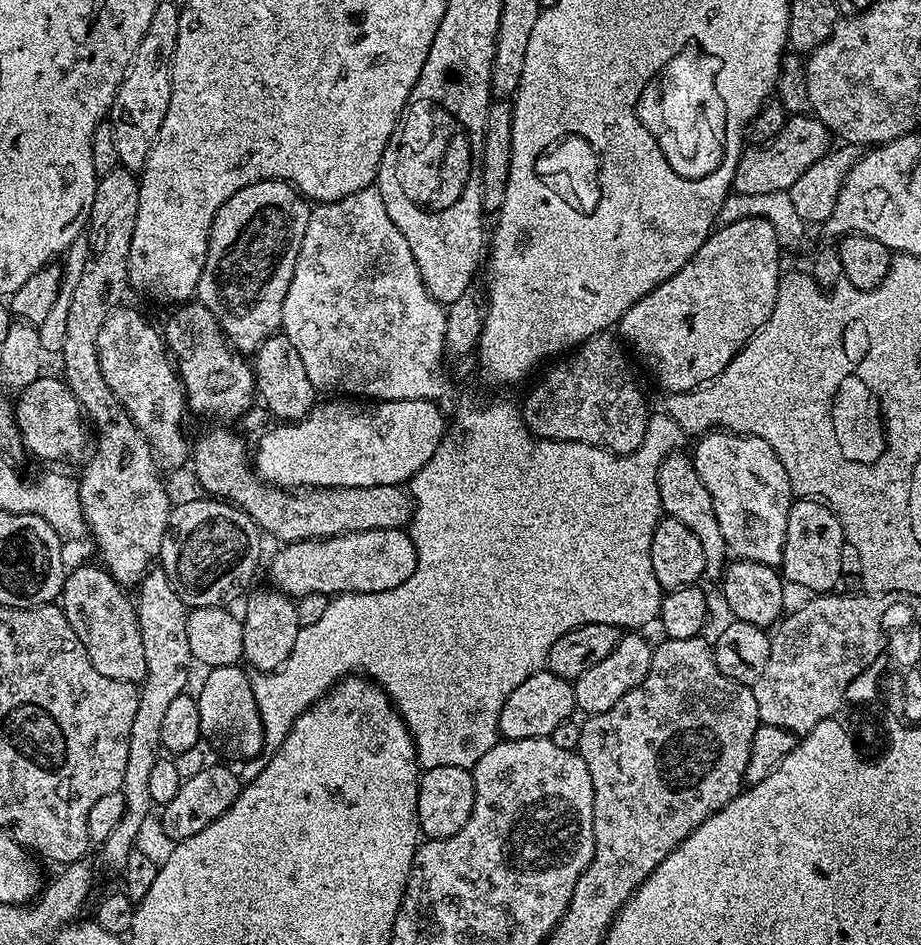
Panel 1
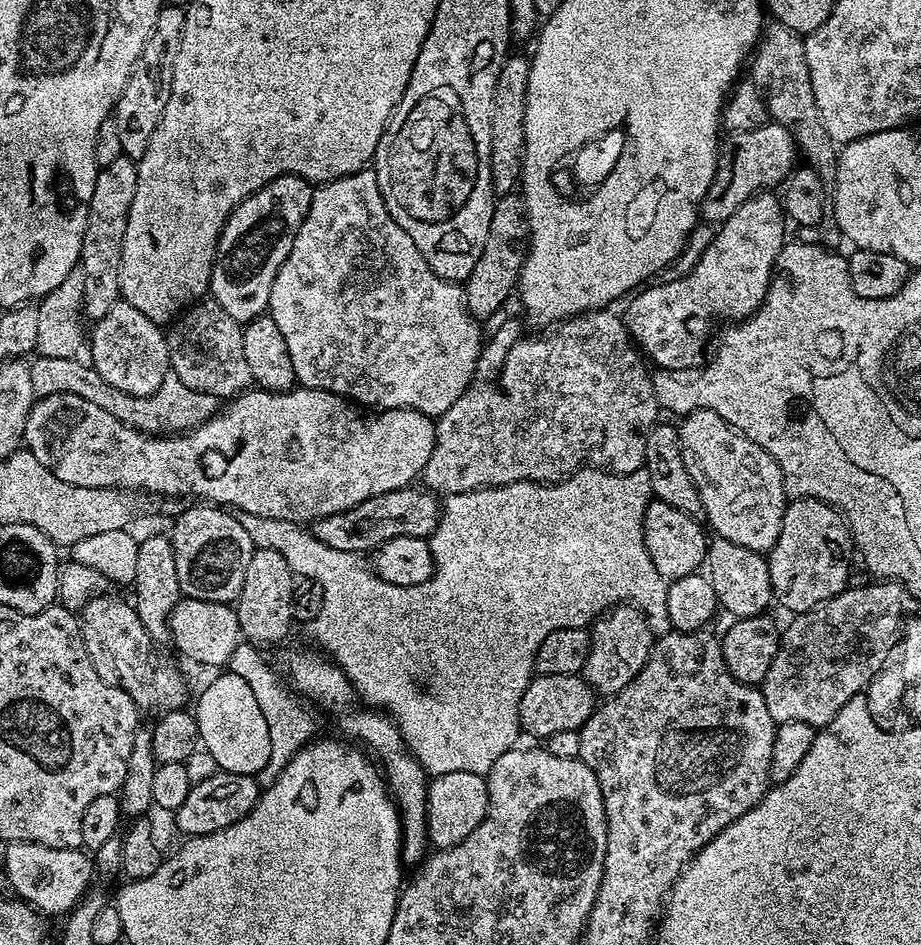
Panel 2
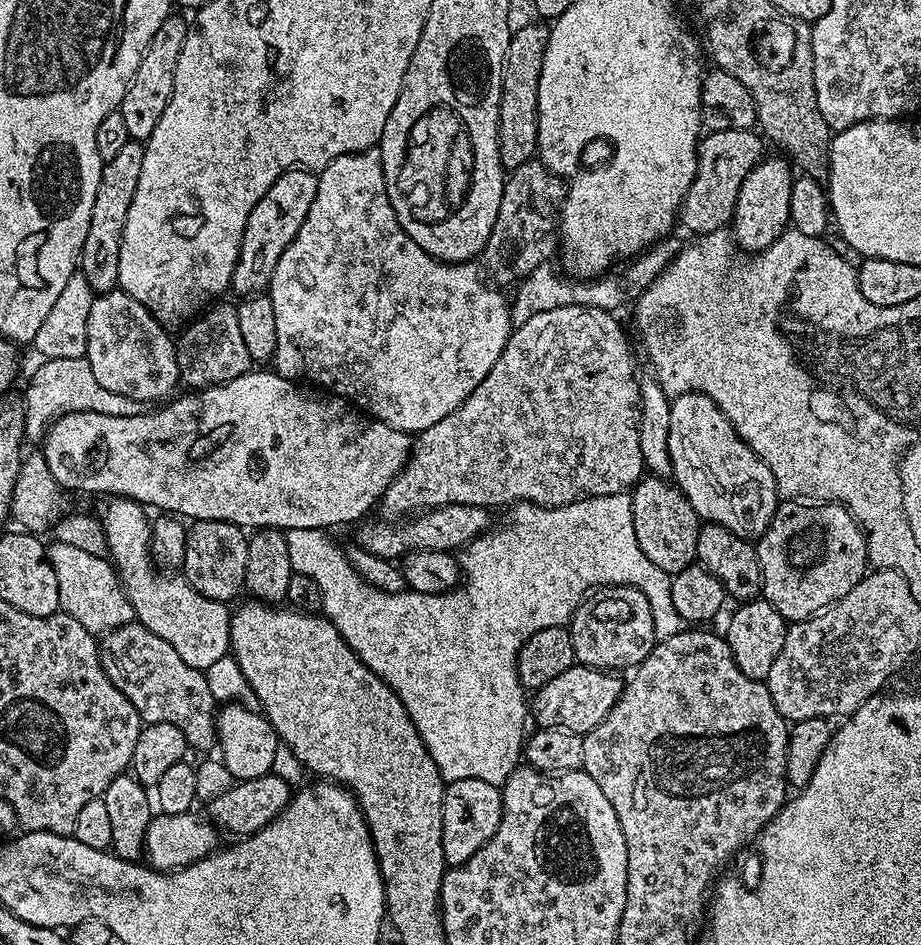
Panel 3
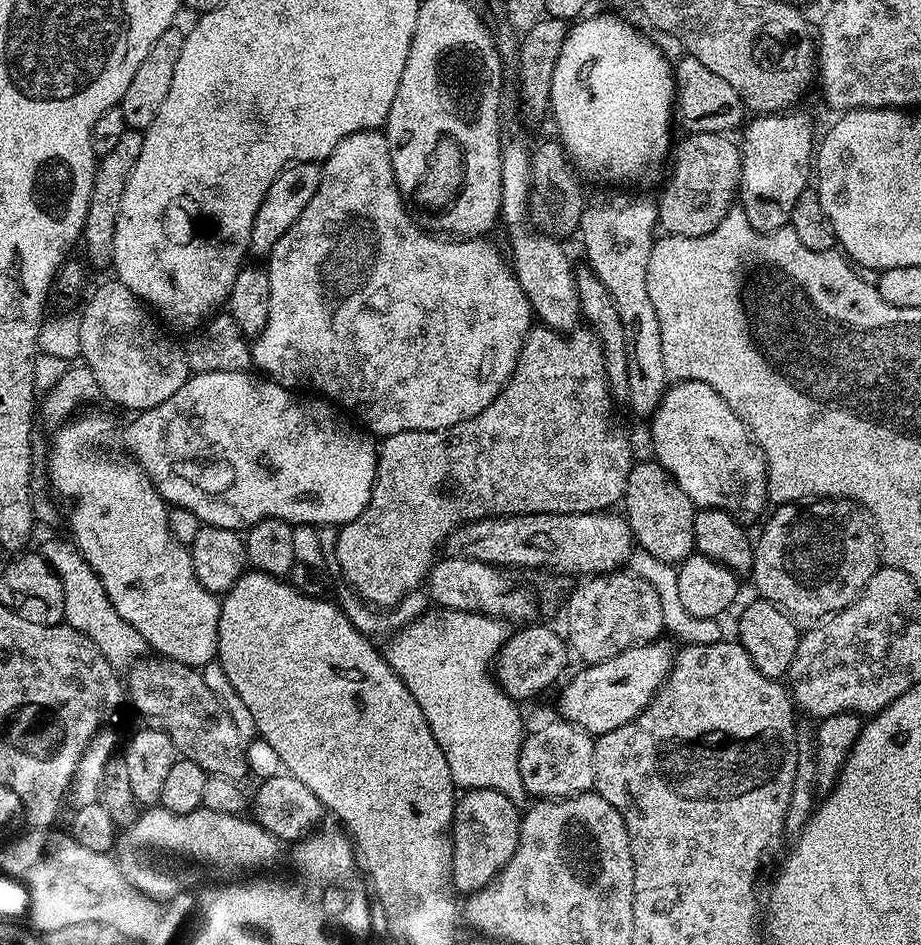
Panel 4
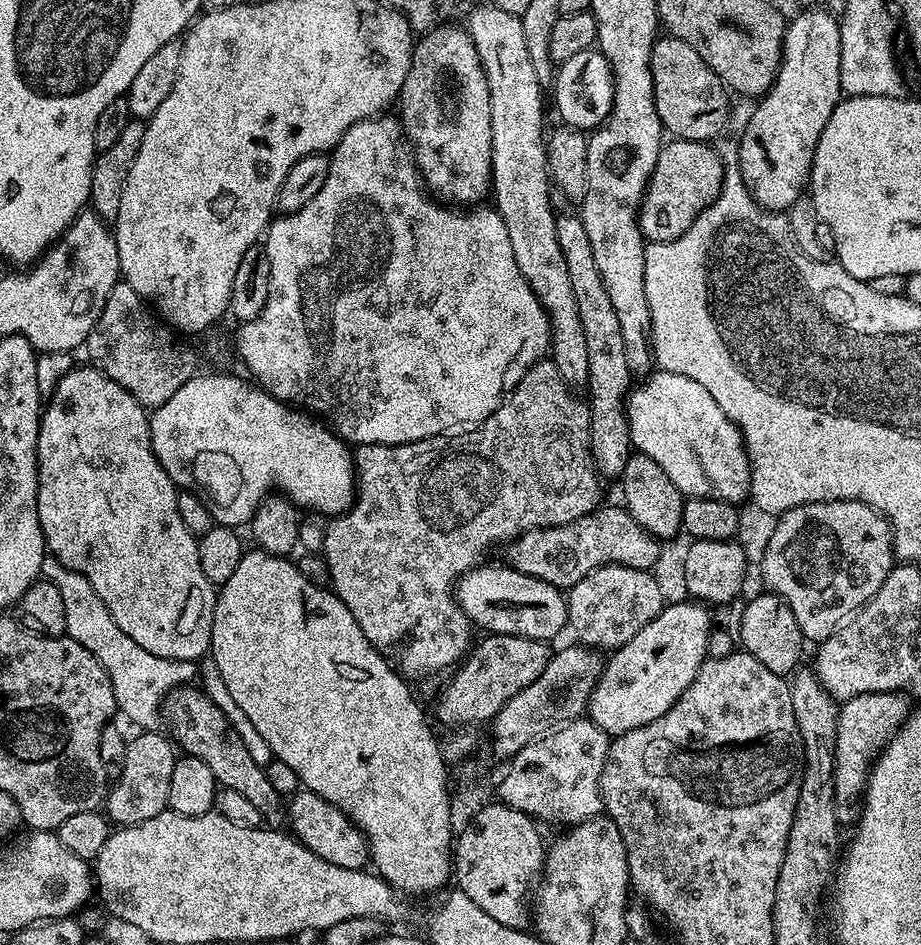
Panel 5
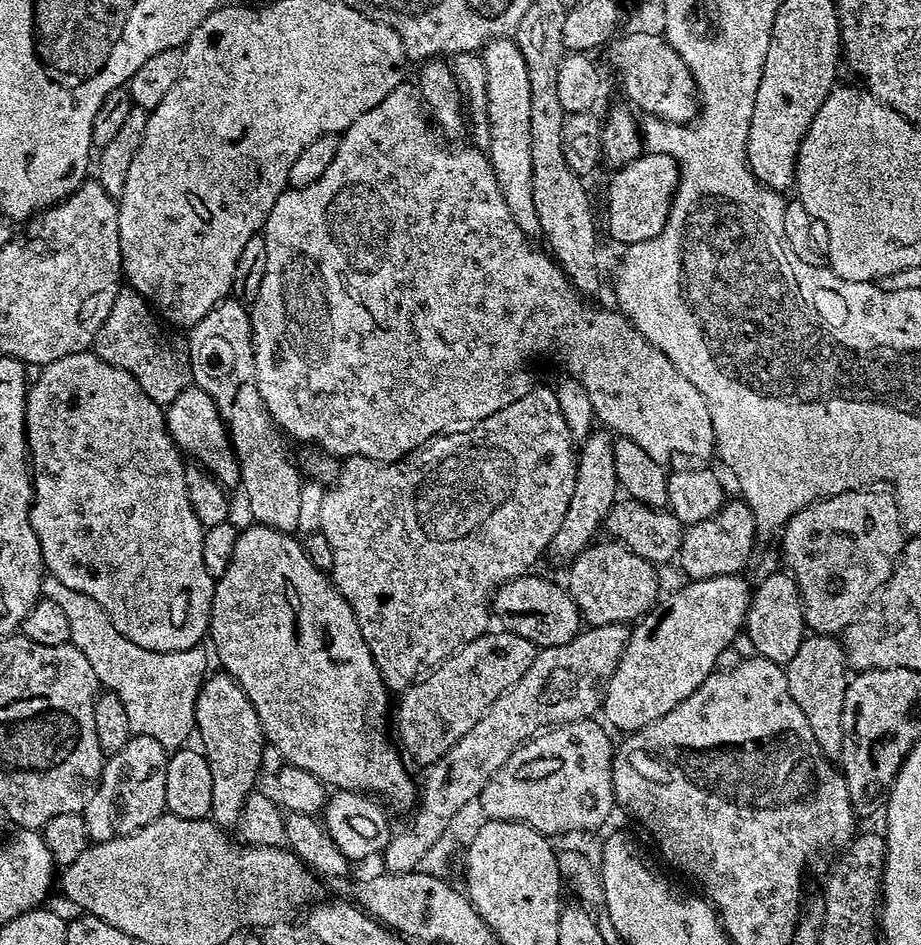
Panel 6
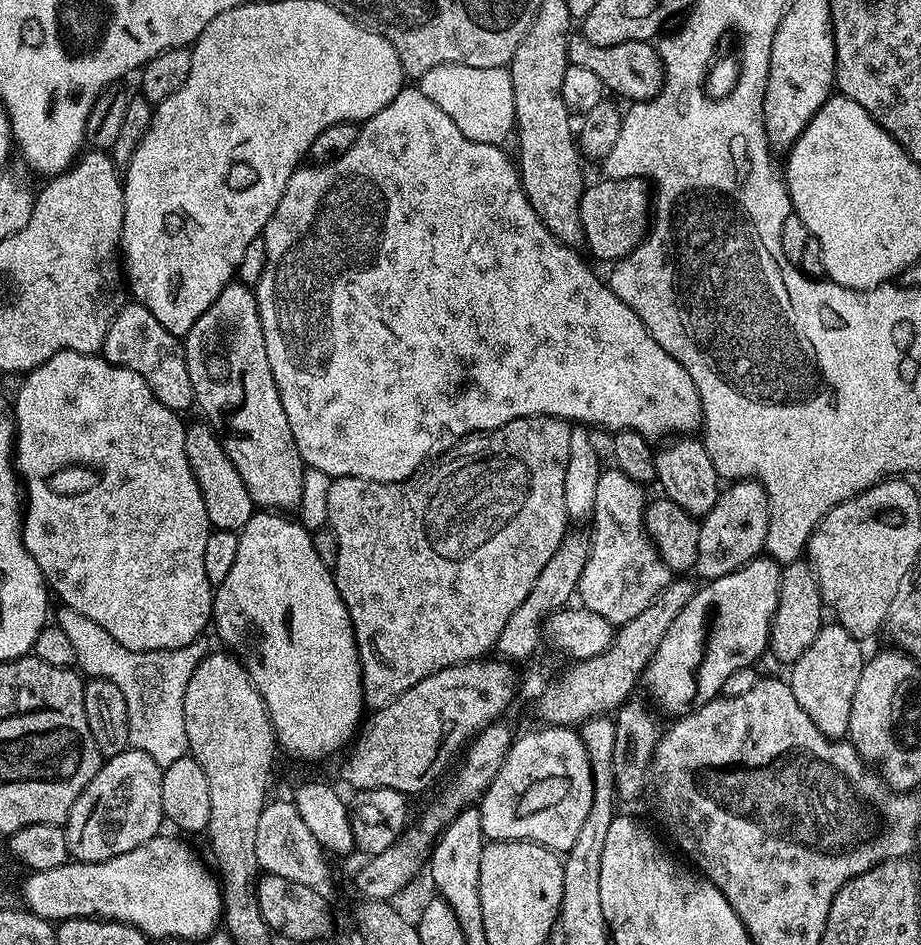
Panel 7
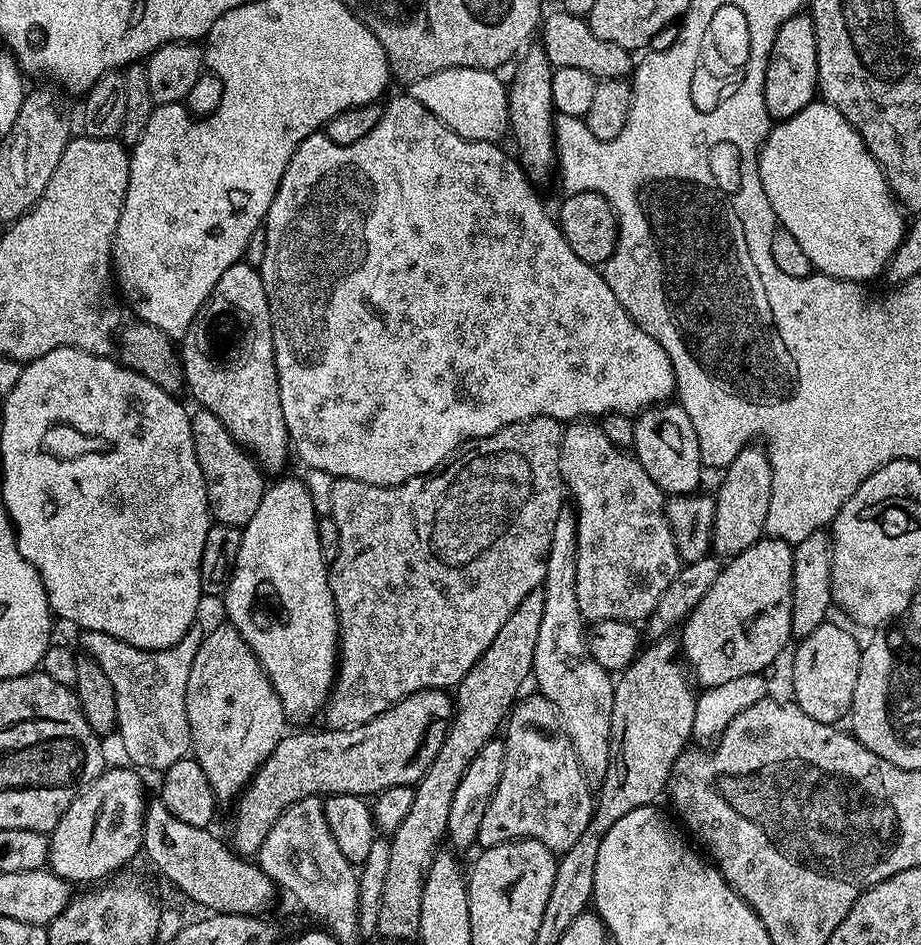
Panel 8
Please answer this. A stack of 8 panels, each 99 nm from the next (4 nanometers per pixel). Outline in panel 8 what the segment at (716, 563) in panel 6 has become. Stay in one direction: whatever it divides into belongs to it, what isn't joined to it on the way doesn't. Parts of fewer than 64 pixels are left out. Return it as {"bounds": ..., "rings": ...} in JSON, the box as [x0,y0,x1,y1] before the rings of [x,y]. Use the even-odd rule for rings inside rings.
{"bounds":[712,447,774,558],"rings":[[[763,447],[744,448],[723,469],[724,481],[720,489],[714,492],[716,514],[712,531],[712,546],[715,555],[721,558],[737,556],[742,550],[754,546],[765,535],[766,514],[770,514],[770,498],[774,495],[772,486],[772,467],[768,453]]]}

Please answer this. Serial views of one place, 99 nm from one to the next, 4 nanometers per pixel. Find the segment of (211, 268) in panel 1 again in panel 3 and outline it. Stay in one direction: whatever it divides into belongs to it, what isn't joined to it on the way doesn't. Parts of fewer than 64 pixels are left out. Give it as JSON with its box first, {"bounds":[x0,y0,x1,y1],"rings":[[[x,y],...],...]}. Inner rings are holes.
{"bounds":[230,168,318,294],"rings":[[[289,168],[270,186],[270,190],[250,210],[250,218],[246,222],[246,230],[242,234],[240,253],[234,266],[234,274],[230,285],[231,291],[240,294],[260,294],[267,289],[274,266],[278,266],[278,258],[290,246],[294,234],[302,226],[306,214],[310,214],[310,202],[314,202],[314,194],[318,194],[317,173],[307,168]]]}

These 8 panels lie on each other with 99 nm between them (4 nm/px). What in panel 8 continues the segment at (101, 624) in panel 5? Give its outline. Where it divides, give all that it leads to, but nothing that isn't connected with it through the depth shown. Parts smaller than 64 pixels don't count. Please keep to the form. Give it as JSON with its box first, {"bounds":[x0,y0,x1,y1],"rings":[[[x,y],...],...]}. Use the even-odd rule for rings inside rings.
{"bounds":[80,626,205,770],"rings":[[[193,626],[174,646],[157,652],[135,648],[110,634],[81,631],[80,644],[85,653],[102,668],[114,686],[117,702],[116,728],[120,744],[128,755],[127,763],[137,769],[163,770],[185,759],[192,748],[192,735],[186,718],[186,678],[194,666],[194,654],[204,641],[205,629]]]}

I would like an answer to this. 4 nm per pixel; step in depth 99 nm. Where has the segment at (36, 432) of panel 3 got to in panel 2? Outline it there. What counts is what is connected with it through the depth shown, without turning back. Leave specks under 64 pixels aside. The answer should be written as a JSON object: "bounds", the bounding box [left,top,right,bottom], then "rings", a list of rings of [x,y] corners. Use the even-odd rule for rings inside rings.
{"bounds":[30,355,222,435],"rings":[[[37,355],[30,362],[30,378],[33,379],[37,397],[72,393],[106,410],[123,425],[148,435],[173,435],[192,431],[193,428],[208,421],[210,417],[217,415],[222,406],[221,397],[192,390],[186,386],[171,366],[163,375],[162,385],[158,386],[154,394],[133,396],[110,386],[89,363],[80,361],[81,359],[78,358],[48,358]]]}

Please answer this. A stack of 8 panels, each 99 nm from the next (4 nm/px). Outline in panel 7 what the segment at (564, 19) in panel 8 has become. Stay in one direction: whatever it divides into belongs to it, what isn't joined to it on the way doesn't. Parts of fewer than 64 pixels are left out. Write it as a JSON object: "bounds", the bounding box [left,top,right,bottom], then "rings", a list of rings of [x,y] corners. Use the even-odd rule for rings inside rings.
{"bounds":[568,34,664,102],"rings":[[[572,34],[568,38],[568,63],[592,71],[609,93],[617,92],[618,95],[625,96],[625,101],[628,102],[652,99],[658,95],[660,85],[664,83],[664,63],[660,61],[659,51],[647,40],[631,40],[614,46],[594,46],[594,42],[590,42],[583,34]]]}

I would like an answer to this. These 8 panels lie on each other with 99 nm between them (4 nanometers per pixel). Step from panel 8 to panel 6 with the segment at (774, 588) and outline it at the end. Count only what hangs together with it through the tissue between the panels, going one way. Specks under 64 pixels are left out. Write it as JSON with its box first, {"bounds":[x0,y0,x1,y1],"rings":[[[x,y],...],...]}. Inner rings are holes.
{"bounds":[602,574,753,734],"rings":[[[737,574],[691,581],[687,585],[689,588],[682,589],[673,598],[672,605],[657,618],[656,624],[637,623],[629,637],[618,670],[608,684],[602,716],[605,716],[614,727],[621,728],[621,733],[631,734],[670,714],[670,710],[674,710],[683,700],[690,698],[709,674],[717,671],[719,664],[716,663],[719,662],[720,655],[735,642],[736,635],[739,632],[741,635],[745,627],[753,593],[750,591],[750,584],[748,588],[744,578],[743,575]]]}

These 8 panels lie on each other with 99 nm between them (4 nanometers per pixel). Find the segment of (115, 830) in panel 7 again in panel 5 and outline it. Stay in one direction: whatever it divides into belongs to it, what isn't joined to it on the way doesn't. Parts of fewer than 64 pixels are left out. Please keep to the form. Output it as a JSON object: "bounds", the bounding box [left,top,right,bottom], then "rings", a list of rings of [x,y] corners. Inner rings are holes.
{"bounds":[106,730,178,825],"rings":[[[144,730],[136,734],[140,736],[128,740],[124,764],[118,773],[120,784],[113,783],[106,796],[106,815],[113,825],[141,824],[168,808],[170,774],[174,774],[178,752],[167,735],[159,736],[158,733]]]}

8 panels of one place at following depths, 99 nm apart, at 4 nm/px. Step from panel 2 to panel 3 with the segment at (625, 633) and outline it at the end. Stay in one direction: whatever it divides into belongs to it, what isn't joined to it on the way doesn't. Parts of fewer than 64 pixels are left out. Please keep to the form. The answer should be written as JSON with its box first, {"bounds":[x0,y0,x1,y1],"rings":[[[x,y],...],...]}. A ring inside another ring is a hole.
{"bounds":[567,584,657,669],"rings":[[[609,584],[585,595],[574,610],[567,630],[572,638],[576,663],[585,664],[587,668],[635,669],[647,658],[657,642],[648,595],[642,594],[642,590],[634,586],[621,584]]]}

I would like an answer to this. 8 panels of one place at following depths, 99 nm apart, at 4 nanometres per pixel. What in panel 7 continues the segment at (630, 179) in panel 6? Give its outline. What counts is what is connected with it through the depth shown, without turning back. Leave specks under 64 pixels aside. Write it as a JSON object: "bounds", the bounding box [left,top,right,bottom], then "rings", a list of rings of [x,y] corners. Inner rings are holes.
{"bounds":[580,178,650,262],"rings":[[[600,178],[597,184],[589,183],[580,199],[580,221],[584,235],[583,247],[588,248],[587,255],[593,261],[596,259],[615,262],[631,256],[632,251],[640,247],[641,240],[650,231],[649,185],[639,178],[634,180]]]}

